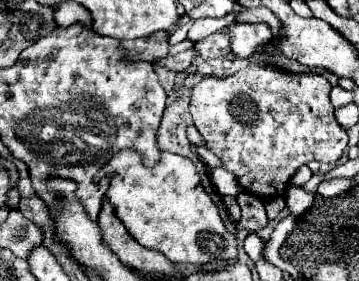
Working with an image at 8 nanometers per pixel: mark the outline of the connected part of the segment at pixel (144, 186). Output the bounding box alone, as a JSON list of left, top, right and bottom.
[96,150,236,264]

